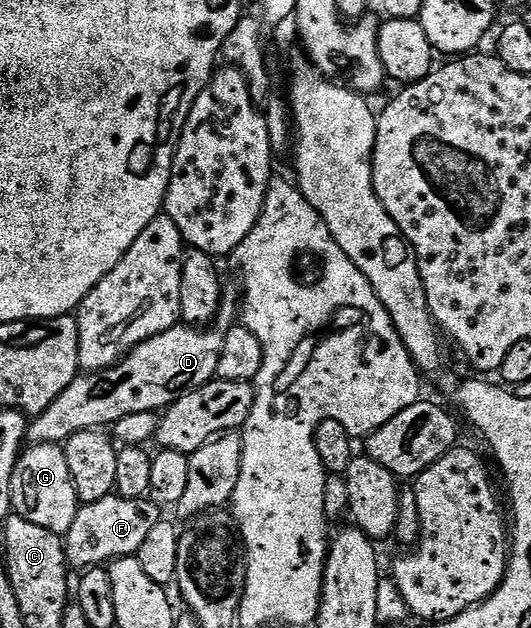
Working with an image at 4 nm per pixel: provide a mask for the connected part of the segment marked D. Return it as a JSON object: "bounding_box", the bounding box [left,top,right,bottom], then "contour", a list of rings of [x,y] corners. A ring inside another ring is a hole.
{"bounding_box":[27,326,223,446],"contour":[[[171,326],[166,332],[135,346],[108,370],[81,373],[46,412],[29,421],[27,441],[33,446],[54,446],[83,430],[111,427],[122,420],[122,416],[134,416],[134,412],[163,411],[186,396],[186,392],[194,392],[194,388],[202,388],[216,378],[223,339],[223,333],[216,328]]]}

